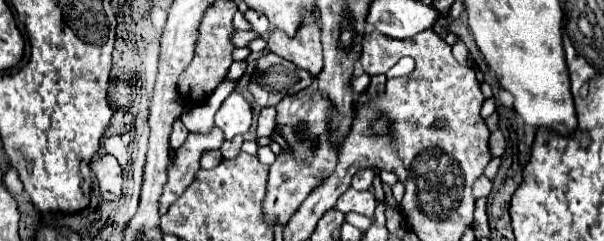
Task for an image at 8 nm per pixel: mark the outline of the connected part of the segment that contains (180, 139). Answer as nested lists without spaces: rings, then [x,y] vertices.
[[[178,117],[178,119],[174,121],[172,135],[170,135],[170,145],[172,145],[172,149],[178,149],[178,147],[180,147],[180,145],[186,141],[186,137],[188,137],[188,129],[184,127],[182,119]]]

